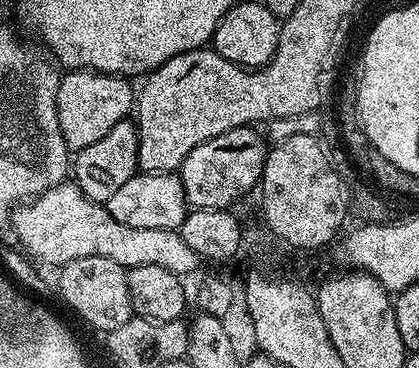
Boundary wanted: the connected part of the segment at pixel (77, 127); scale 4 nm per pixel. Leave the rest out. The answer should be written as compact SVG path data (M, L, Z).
M73 69L64 72L57 87L57 119L61 123L61 135L68 150L78 151L105 139L117 123L128 120L137 101L132 82L114 73L96 73L90 69Z

